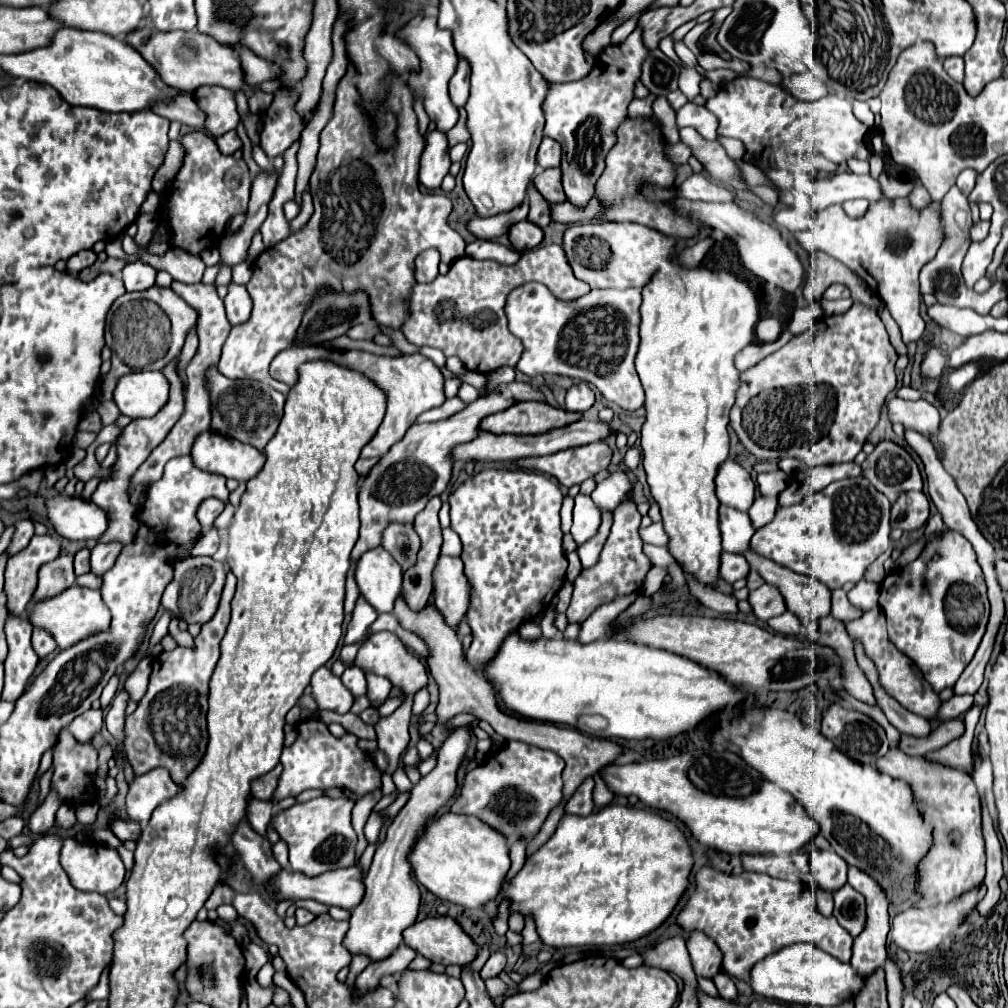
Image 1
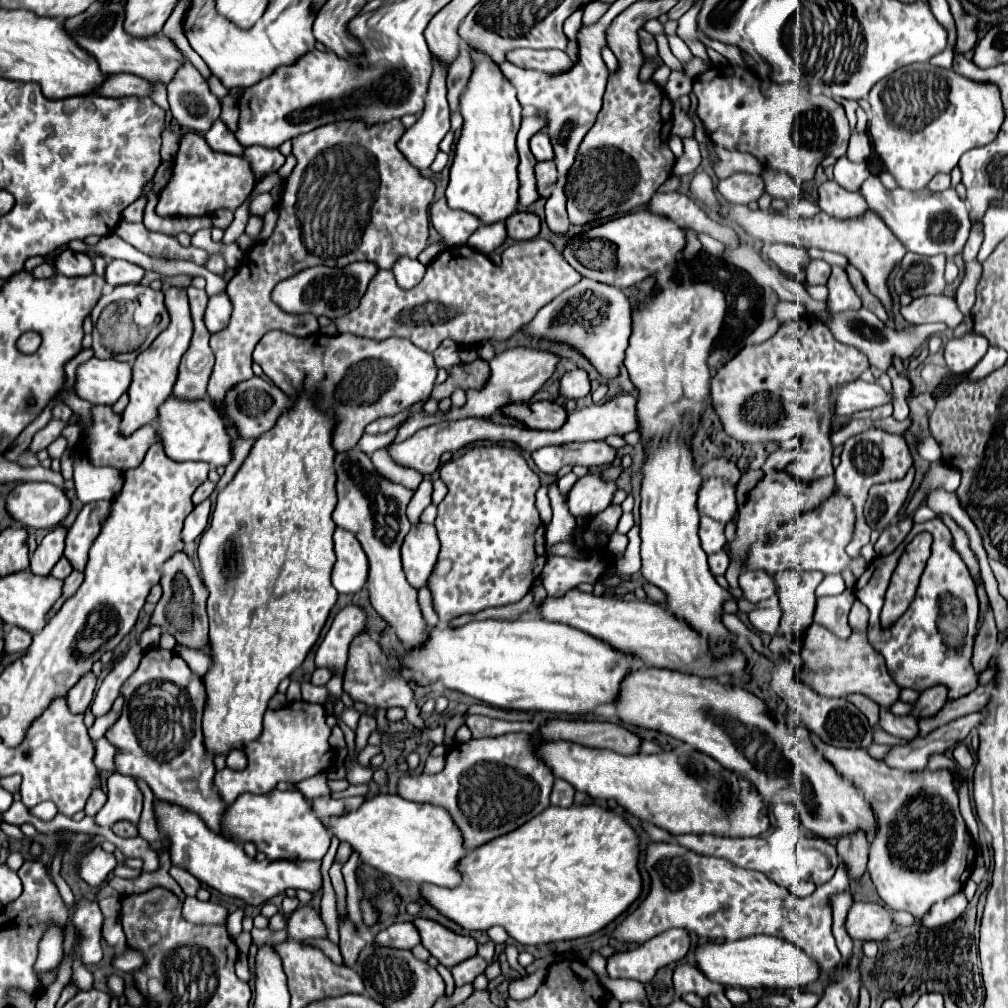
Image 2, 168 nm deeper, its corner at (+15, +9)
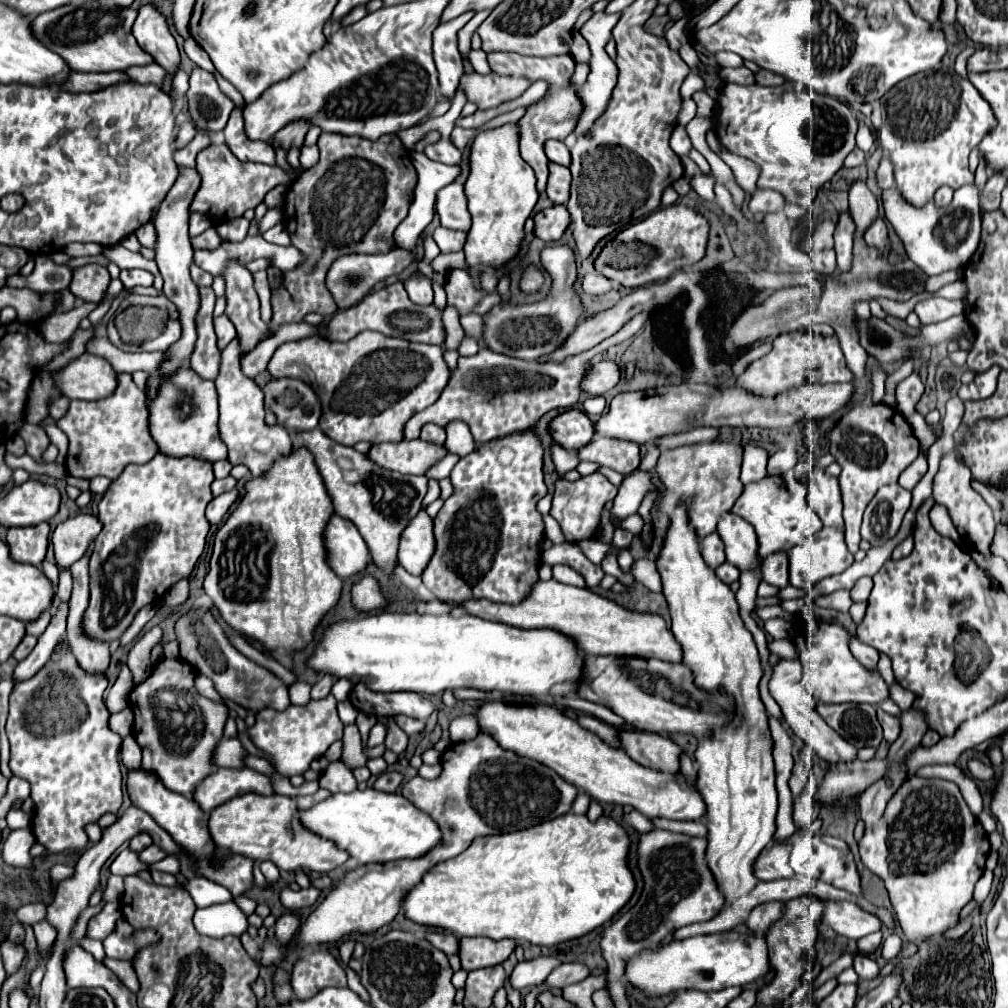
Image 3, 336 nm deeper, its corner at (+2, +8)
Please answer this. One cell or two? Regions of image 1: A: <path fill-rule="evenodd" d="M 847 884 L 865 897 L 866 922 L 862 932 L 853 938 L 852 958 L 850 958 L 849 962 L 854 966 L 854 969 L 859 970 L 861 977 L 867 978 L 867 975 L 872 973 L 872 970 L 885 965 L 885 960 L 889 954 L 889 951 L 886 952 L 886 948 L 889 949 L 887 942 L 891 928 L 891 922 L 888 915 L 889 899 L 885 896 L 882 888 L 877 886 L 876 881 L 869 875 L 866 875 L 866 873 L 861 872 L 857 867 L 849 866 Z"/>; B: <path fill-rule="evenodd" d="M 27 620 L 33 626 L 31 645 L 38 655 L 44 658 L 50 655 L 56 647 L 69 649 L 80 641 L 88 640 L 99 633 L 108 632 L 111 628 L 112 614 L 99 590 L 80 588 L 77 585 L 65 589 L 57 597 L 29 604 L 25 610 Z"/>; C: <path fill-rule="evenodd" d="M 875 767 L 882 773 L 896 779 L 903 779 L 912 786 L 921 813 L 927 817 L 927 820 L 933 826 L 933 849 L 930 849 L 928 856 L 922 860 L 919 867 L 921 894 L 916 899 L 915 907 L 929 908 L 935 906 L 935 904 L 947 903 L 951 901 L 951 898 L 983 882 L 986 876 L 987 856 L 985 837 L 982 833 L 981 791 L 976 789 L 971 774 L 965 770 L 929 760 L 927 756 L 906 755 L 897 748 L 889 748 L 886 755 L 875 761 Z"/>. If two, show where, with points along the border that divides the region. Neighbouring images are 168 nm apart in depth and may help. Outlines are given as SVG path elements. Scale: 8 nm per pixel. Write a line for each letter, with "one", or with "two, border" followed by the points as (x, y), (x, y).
A: one
B: two, border (33, 627), (41, 626), (45, 628), (57, 646)
C: one

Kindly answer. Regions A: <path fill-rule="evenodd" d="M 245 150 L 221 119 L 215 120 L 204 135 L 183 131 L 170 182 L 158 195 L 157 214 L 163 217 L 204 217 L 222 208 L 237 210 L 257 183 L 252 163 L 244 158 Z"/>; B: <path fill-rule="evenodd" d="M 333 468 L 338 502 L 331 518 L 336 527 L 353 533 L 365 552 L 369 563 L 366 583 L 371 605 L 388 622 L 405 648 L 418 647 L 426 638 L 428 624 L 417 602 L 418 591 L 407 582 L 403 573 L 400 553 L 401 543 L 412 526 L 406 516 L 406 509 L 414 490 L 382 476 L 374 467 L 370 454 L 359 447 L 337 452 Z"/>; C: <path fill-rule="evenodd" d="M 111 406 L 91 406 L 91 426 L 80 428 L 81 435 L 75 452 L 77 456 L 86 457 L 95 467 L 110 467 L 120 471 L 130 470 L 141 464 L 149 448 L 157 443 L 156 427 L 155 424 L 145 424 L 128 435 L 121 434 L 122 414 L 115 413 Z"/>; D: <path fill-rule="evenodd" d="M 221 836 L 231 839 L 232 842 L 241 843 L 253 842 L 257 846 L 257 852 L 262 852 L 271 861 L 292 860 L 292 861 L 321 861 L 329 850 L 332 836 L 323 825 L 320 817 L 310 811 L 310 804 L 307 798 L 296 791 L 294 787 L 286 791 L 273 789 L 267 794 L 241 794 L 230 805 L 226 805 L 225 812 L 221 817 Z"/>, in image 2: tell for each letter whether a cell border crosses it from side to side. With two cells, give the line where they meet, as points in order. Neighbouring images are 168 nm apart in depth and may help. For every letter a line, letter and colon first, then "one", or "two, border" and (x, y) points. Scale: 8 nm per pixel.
A: two, border (204, 135), (204, 139), (211, 148), (243, 156)
B: one
C: one
D: one

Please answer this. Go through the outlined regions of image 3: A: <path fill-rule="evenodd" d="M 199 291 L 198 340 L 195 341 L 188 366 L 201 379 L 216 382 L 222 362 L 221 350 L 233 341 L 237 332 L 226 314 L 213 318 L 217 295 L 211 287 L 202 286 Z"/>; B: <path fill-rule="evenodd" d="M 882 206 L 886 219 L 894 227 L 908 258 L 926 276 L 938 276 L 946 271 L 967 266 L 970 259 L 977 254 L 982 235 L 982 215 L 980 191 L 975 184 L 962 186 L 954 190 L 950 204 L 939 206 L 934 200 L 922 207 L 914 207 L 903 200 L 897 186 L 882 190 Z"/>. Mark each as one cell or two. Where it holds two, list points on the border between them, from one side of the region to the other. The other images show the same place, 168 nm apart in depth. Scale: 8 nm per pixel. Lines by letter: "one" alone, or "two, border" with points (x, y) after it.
A: two, border (213, 318), (216, 344), (220, 350)
B: one

